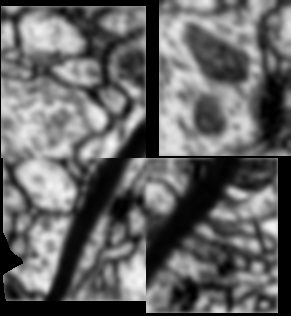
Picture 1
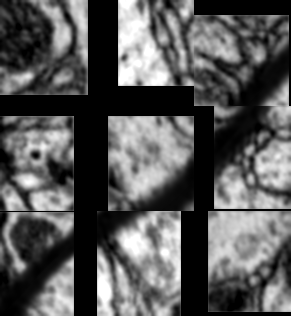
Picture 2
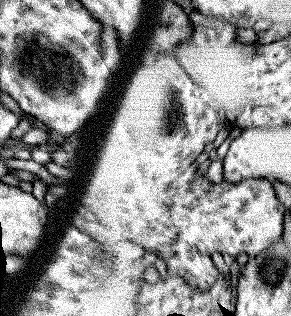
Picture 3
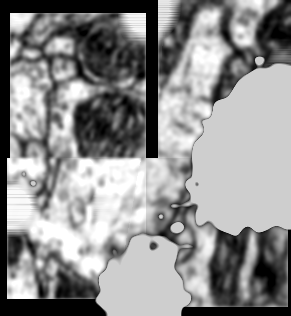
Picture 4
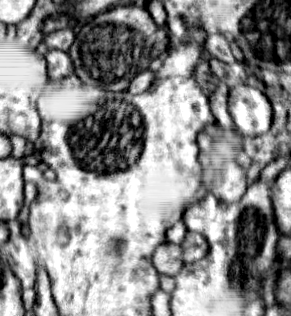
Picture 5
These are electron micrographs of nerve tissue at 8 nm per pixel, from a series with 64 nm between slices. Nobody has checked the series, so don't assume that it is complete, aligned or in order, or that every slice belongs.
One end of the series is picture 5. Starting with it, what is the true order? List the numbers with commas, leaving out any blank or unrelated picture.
5, 4, 2, 1, 3

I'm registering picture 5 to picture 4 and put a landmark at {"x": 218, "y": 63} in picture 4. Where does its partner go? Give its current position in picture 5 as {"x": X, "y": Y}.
{"x": 204, "y": 46}

